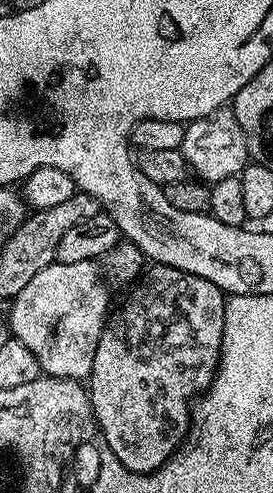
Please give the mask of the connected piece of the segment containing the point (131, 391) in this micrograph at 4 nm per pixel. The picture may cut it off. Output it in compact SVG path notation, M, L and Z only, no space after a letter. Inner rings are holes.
M156 263L146 269L145 275L131 290L131 297L120 306L119 313L116 316L114 313L104 324L97 342L97 354L93 354L93 370L89 377L91 411L94 423L97 428L99 424L111 447L108 449L112 455L129 470L154 472L180 451L181 445L188 439L188 429L193 424L193 401L207 391L215 369L219 367L219 353L223 351L225 293L197 274ZM135 364L147 367L148 374L155 379L157 387L163 388L163 396L171 405L159 404L149 409L147 416L139 416L135 409Z

